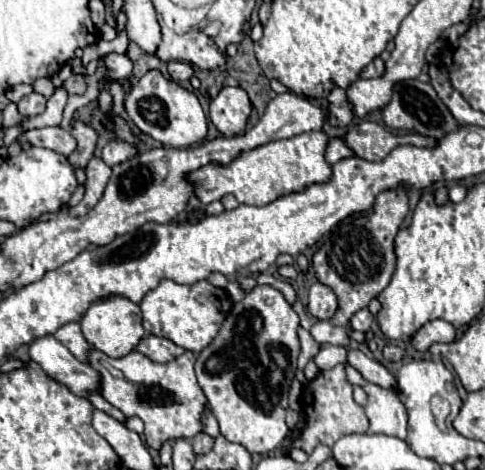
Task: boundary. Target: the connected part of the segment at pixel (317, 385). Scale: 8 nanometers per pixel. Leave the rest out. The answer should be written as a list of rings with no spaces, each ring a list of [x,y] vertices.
[[[336,365],[330,371],[320,371],[316,379],[306,383],[302,399],[304,399],[302,413],[306,415],[306,427],[302,435],[292,443],[292,447],[302,447],[306,453],[312,453],[312,449],[320,443],[332,447],[342,435],[368,431],[368,419],[366,419],[364,407],[354,403],[352,385],[348,383],[342,365]]]

